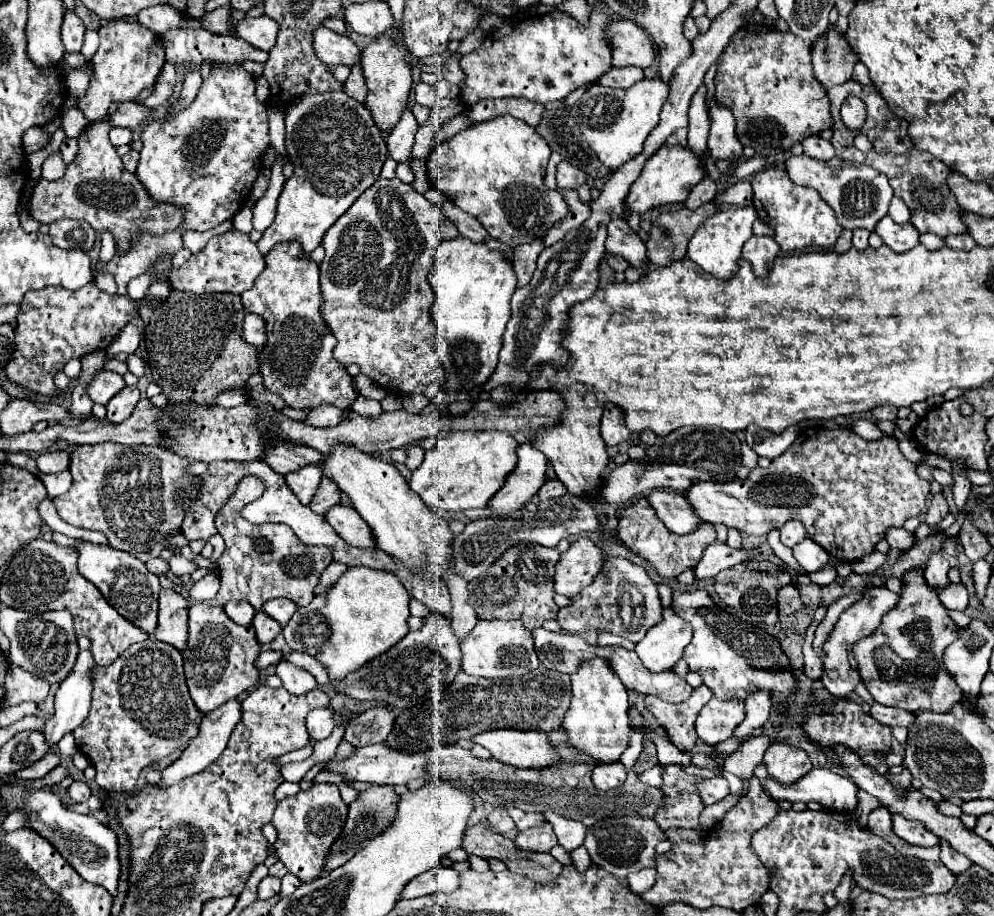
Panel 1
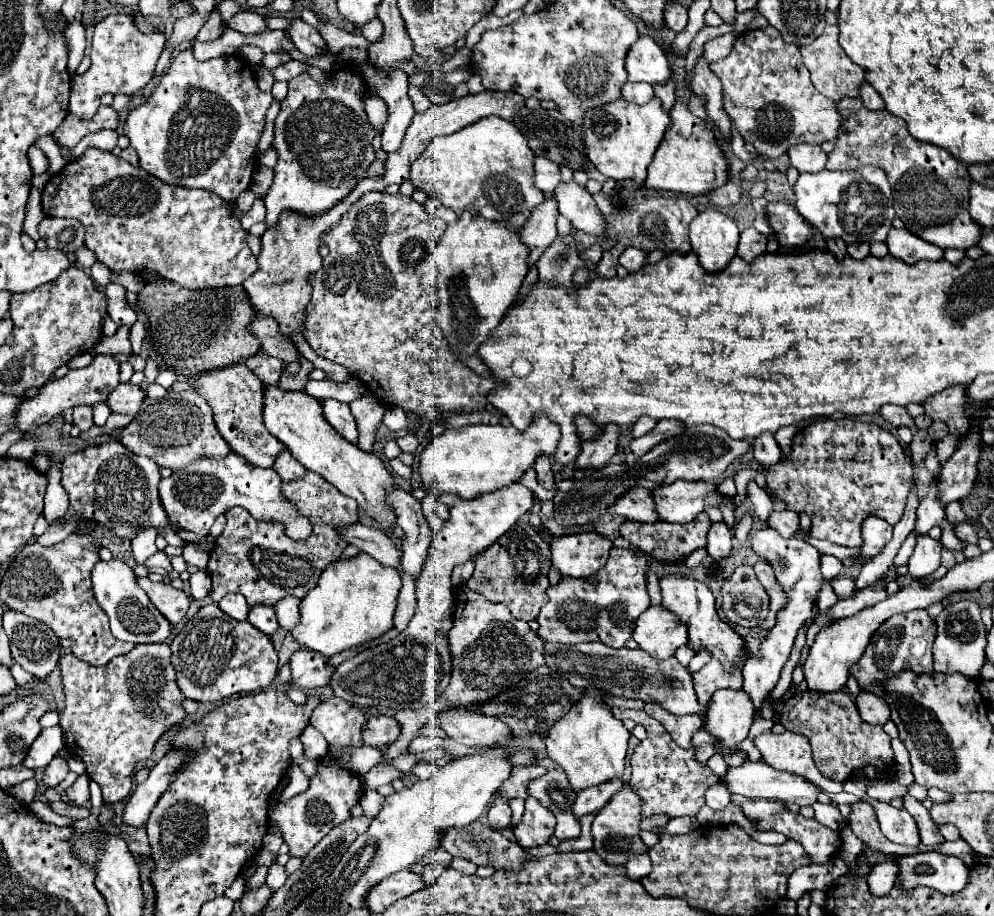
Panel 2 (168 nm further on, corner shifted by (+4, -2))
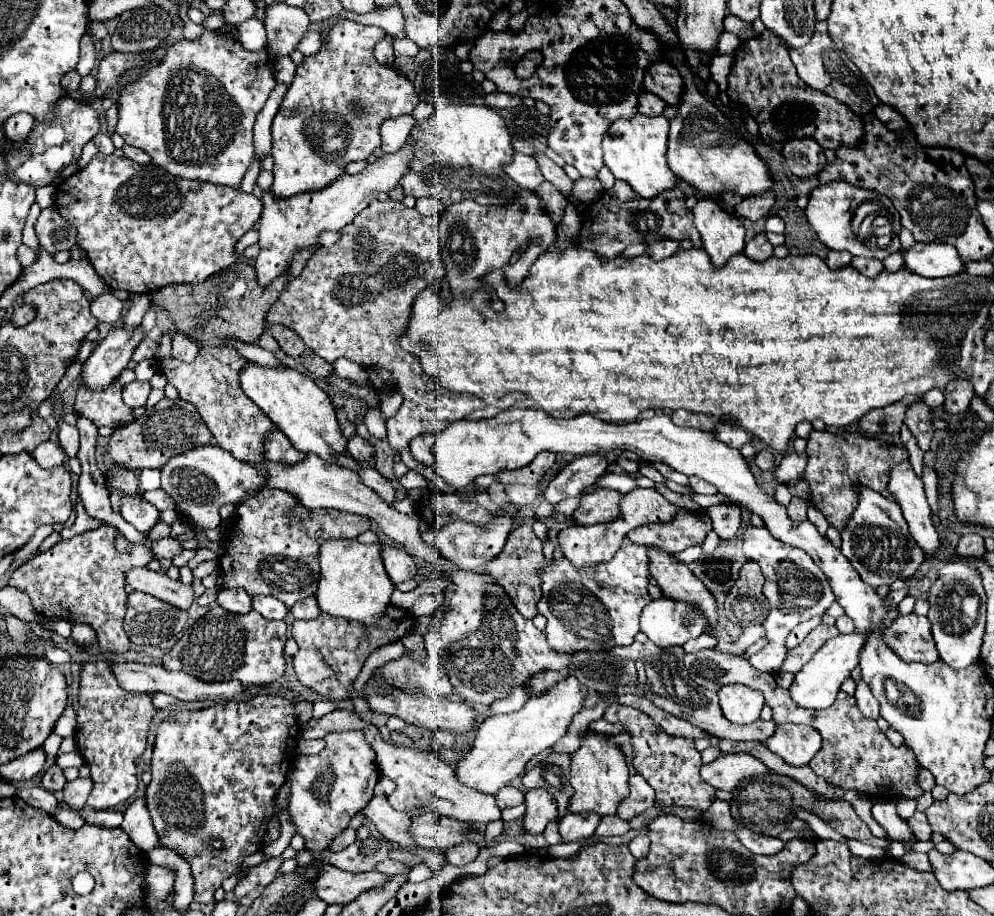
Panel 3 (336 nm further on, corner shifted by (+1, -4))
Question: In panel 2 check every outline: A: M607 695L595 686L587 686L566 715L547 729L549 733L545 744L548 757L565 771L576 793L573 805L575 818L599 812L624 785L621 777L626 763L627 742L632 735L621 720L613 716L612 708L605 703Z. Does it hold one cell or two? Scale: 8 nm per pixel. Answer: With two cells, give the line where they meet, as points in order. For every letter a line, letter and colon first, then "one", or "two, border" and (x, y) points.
A: two, border (620, 778), (610, 778), (607, 781), (584, 788), (576, 794)

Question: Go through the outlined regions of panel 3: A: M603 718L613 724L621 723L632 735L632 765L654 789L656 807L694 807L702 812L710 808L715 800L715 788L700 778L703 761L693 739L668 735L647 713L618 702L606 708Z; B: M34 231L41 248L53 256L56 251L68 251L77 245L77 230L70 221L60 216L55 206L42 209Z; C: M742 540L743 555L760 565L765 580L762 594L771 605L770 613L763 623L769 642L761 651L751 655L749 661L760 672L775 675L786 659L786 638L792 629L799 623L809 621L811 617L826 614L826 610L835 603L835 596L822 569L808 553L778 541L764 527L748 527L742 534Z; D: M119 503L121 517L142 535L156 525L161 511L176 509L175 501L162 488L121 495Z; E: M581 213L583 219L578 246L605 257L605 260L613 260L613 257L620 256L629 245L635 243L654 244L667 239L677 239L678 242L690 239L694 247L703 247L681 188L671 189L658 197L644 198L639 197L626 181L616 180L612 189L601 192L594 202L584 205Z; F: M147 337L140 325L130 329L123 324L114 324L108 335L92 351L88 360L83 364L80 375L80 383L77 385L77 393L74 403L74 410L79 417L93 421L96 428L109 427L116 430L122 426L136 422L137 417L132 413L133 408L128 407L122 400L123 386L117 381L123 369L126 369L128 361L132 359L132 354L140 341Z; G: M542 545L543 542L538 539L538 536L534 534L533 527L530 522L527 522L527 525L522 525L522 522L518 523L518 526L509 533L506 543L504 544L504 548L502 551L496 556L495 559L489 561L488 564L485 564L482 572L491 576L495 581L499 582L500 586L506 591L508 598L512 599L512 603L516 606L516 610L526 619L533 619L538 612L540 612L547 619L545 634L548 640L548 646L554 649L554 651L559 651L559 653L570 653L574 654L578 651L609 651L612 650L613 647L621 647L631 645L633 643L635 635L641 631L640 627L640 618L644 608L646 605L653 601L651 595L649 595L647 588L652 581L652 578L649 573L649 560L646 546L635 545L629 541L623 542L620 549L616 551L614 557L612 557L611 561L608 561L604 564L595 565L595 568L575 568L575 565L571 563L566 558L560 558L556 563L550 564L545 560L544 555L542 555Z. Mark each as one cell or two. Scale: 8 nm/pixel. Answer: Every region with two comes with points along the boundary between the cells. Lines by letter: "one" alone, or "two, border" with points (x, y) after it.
A: one
B: one
C: one
D: two, border (143, 493), (142, 495), (160, 511)
E: one
F: two, border (116, 380), (99, 391), (91, 389), (80, 382)
G: two, border (547, 562), (540, 575), (539, 590), (541, 596), (536, 604), (539, 611)

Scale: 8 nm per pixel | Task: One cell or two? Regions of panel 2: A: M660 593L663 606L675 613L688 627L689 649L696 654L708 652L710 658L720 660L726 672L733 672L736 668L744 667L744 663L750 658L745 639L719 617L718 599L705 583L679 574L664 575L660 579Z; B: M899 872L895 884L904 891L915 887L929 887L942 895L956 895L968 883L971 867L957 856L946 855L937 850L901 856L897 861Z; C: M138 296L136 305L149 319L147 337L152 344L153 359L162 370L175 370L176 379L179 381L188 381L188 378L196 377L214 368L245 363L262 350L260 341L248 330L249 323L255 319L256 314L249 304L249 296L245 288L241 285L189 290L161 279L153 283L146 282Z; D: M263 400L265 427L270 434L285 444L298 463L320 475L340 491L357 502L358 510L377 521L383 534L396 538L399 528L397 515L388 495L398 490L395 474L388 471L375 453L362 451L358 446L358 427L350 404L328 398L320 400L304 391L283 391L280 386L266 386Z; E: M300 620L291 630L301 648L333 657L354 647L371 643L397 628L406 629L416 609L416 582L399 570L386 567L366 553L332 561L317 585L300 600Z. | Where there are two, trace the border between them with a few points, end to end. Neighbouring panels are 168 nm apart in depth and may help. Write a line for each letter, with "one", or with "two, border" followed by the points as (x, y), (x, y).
A: one
B: one
C: one
D: two, border (322, 400), (320, 405), (324, 418), (343, 437), (357, 444)
E: two, border (400, 573), (401, 587), (395, 602), (394, 626)

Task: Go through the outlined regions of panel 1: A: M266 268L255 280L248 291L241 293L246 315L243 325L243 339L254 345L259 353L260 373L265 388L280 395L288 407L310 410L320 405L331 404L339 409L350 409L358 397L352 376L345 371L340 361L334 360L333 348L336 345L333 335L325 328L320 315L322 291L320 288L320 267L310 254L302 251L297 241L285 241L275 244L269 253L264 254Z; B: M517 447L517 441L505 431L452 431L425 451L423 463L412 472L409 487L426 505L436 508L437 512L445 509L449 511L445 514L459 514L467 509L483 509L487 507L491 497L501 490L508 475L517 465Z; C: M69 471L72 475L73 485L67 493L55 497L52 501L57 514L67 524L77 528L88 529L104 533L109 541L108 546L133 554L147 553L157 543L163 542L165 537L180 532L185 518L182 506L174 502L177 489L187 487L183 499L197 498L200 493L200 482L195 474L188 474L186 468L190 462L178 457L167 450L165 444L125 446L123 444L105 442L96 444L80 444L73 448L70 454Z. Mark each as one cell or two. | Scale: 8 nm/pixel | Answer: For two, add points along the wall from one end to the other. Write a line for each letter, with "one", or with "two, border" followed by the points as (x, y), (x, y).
A: two, border (246, 312), (254, 312), (265, 321), (267, 342), (260, 352)
B: one
C: one

